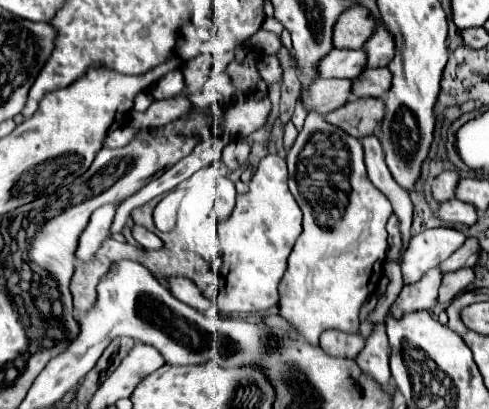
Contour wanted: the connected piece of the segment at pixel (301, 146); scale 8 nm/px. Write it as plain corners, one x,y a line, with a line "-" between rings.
307,115
295,145
287,153
287,165
289,191
303,211
303,233
289,255
289,267
283,283
279,285
279,313
285,319
291,319
291,325
307,343
319,345
319,335
323,329
341,329
347,333
359,331
359,309
383,277
383,259
387,249
385,223
393,207
387,197
367,179
359,141
349,137
345,131
339,131
339,127
331,127
321,115

